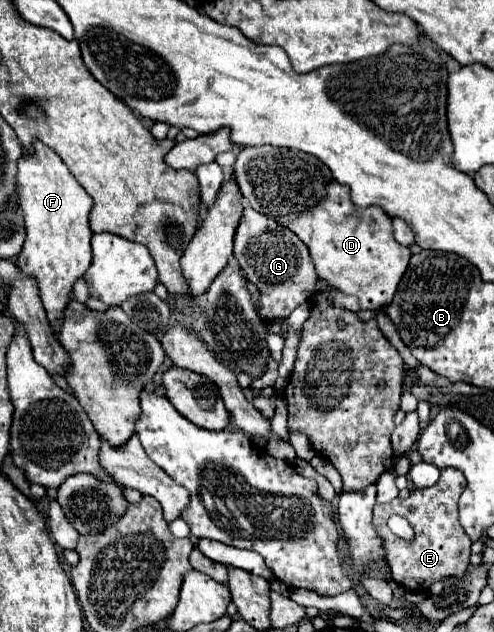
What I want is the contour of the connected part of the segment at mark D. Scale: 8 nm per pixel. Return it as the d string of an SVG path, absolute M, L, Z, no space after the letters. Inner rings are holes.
M270 145L246 147L240 151L234 163L234 177L250 207L262 211L264 215L270 215L274 221L294 231L294 235L298 235L300 241L310 249L320 281L346 295L358 297L360 309L378 311L388 307L412 253L408 247L402 247L394 241L392 219L380 207L356 207L350 199L350 189L346 185L340 185L320 159L290 149Z

